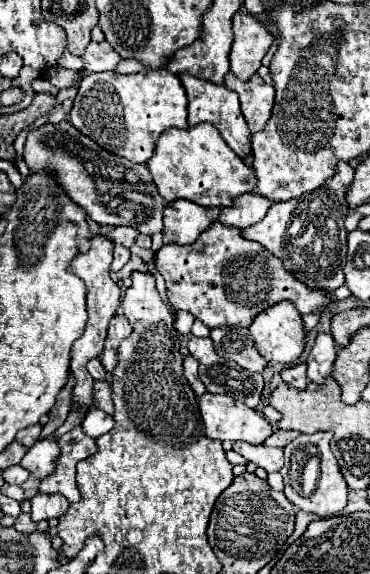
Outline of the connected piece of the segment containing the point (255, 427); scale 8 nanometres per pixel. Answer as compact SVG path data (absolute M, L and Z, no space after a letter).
M204 393L200 397L200 413L206 425L206 437L218 441L264 443L272 435L272 425L256 411L230 395Z

